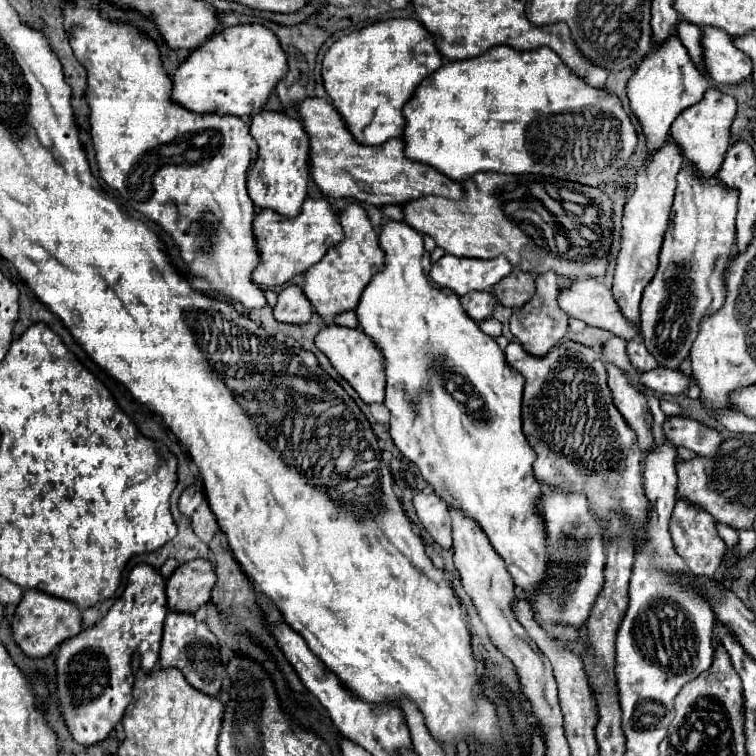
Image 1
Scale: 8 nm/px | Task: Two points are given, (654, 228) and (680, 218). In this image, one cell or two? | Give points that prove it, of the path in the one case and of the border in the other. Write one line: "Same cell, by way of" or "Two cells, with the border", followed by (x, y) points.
Two cells, with the border (640, 307), (642, 294), (646, 286), (656, 275), (659, 266), (659, 255), (677, 188), (677, 175), (682, 169), (683, 163), (686, 162)

